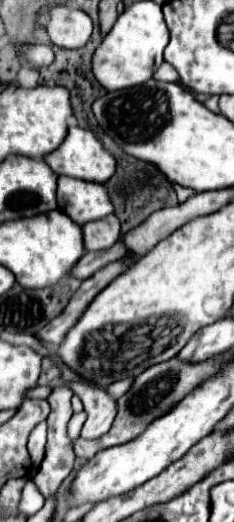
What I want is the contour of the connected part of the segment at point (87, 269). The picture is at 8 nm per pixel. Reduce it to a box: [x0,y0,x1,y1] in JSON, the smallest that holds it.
[70,242,126,280]

